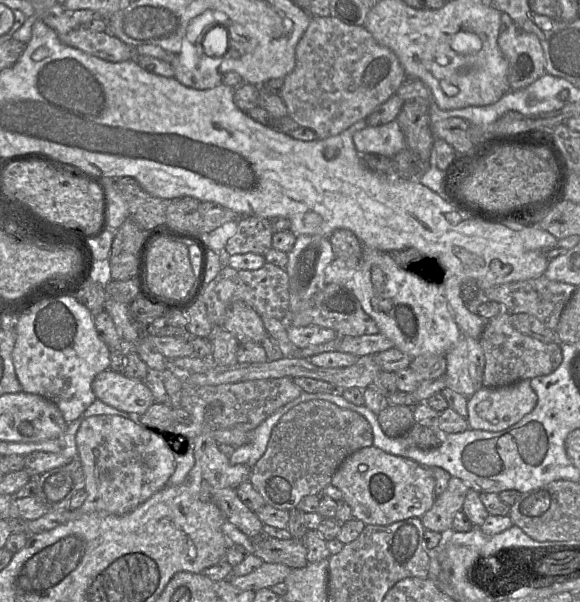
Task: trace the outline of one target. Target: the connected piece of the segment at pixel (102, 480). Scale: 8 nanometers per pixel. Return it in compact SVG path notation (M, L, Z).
M117 415L83 418L76 445L85 475L85 502L76 510L48 512L28 521L29 534L52 530L88 513L127 514L168 485L176 468L174 452L164 435Z

